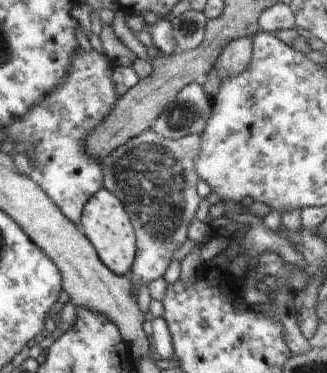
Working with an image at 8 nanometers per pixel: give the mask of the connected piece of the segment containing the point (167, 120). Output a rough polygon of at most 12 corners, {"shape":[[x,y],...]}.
{"shape":[[184,86],[151,130],[168,139],[201,134],[212,98]]}

